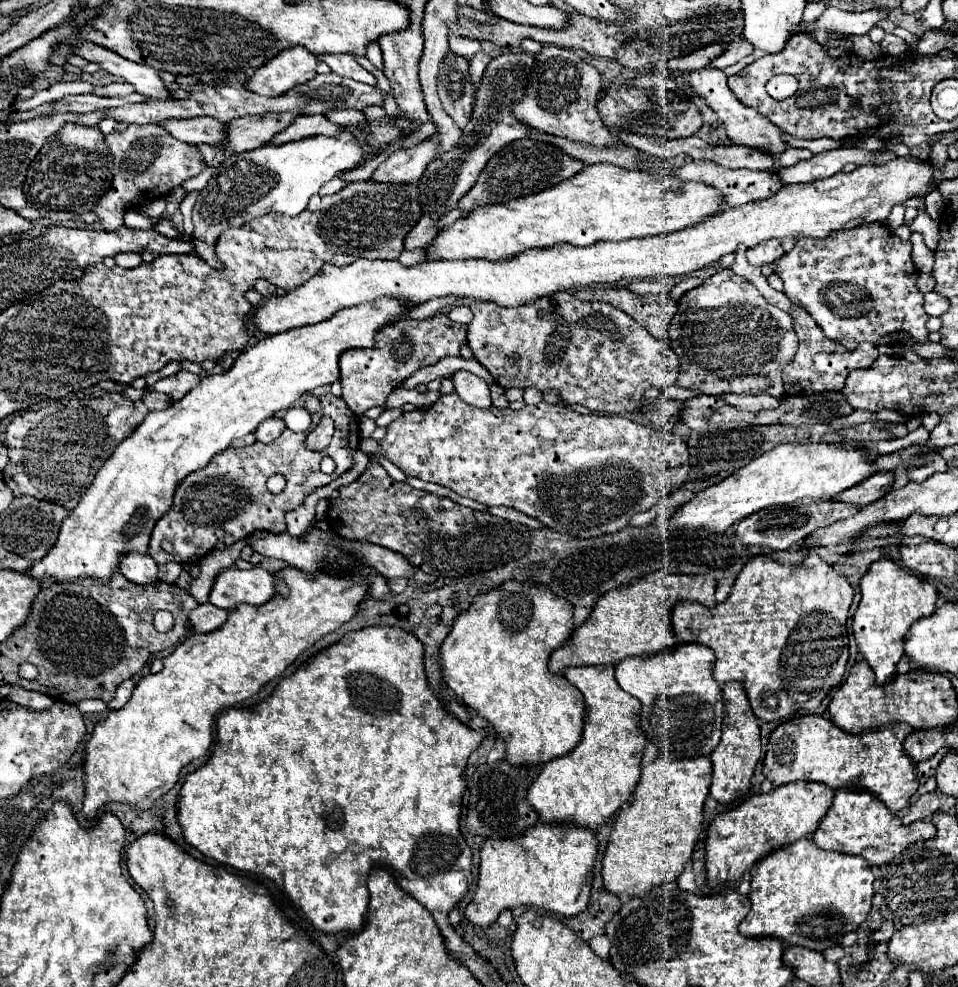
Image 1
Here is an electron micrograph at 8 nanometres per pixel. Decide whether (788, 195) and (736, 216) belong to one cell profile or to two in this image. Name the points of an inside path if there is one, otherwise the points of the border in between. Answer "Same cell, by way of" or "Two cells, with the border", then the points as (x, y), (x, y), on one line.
Same cell, by way of (742, 222)

